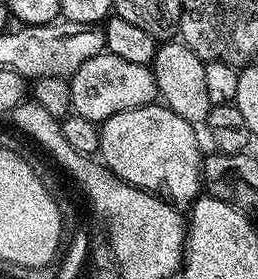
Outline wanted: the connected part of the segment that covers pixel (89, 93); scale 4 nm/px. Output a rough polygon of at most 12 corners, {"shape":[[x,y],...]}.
{"shape":[[106,50],[69,79],[74,115],[98,125],[156,103],[154,71]]}

